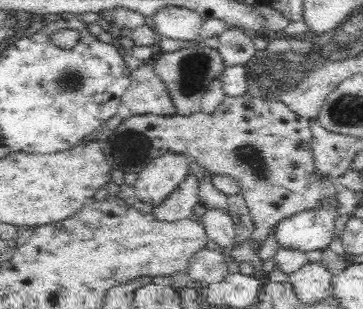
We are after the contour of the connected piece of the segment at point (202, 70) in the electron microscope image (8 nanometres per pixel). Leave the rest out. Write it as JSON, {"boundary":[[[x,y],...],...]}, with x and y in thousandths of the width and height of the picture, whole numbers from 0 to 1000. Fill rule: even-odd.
{"boundary":[[[559,129],[537,133],[499,155],[457,162],[416,207],[435,252],[460,282],[485,369],[499,375],[521,375],[551,362],[551,330],[559,307],[576,282],[584,282],[592,259],[612,252],[623,217],[601,159],[565,146]]]}

